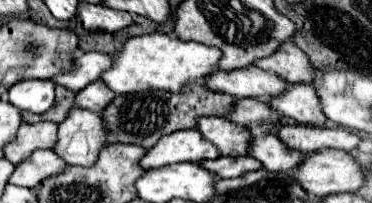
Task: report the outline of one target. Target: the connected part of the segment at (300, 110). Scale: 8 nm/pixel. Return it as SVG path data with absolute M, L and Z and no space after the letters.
M286 84L286 90L280 96L270 98L266 104L298 124L322 126L326 122L326 116L318 108L312 84Z

